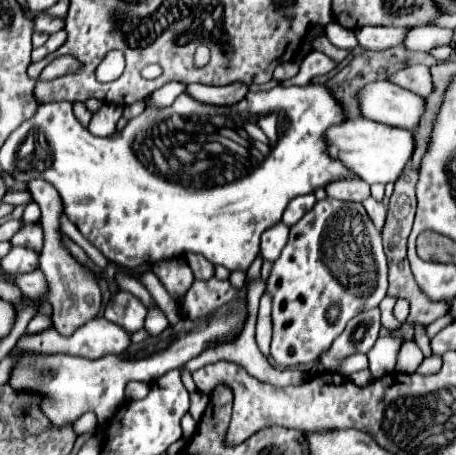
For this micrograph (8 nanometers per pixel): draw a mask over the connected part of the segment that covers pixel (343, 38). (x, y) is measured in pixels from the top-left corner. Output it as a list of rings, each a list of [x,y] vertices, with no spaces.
[[[335,20],[325,26],[325,33],[329,41],[338,48],[352,50],[358,45],[354,31],[346,30]]]

